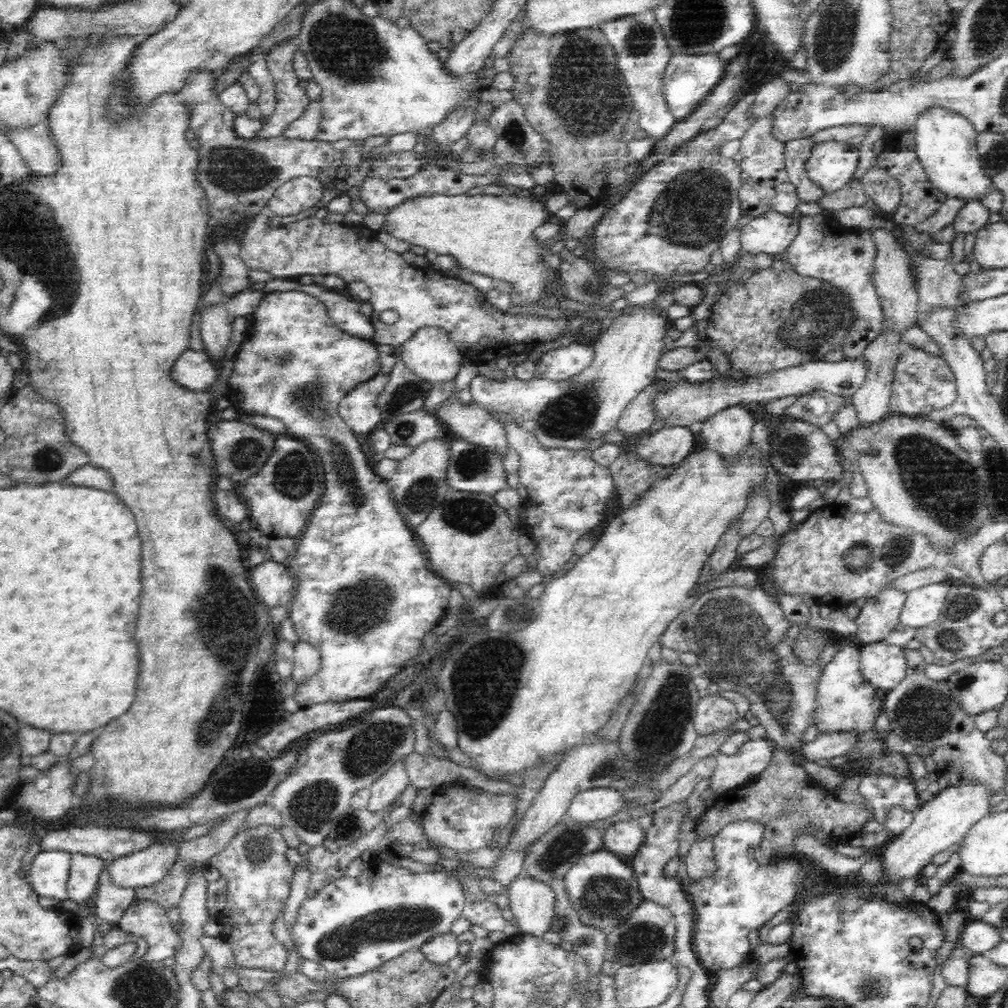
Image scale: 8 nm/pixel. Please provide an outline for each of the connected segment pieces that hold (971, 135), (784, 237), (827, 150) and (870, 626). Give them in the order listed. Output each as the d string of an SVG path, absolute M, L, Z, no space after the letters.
M942 109L928 111L919 118L915 132L916 153L922 170L928 175L932 186L948 198L981 203L980 200L995 188L993 175L986 173L980 165L974 142L978 132L960 115Z
M767 212L750 221L740 229L740 252L772 254L775 257L792 242L798 232L794 217Z
M827 141L813 144L810 153L804 160L802 171L804 171L806 178L814 184L822 187L826 192L833 192L852 178L858 163L859 154L851 150L849 143Z
M895 582L886 584L874 596L866 597L859 609L855 622L859 625L857 632L862 643L881 641L895 628L898 612L908 592Z

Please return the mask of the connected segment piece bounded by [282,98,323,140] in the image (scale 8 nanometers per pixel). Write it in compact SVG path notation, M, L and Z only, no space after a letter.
M311 100L304 106L304 110L285 126L282 134L290 140L315 140L320 128L323 108L320 101Z

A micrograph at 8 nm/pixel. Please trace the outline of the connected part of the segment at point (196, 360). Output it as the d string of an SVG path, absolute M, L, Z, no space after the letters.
M188 346L178 352L166 373L172 383L195 391L211 391L217 380L216 369L206 359L206 355Z

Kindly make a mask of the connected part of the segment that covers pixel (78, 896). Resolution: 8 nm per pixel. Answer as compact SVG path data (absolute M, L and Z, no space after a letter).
M72 853L71 869L67 884L67 898L87 904L92 892L97 891L104 860L93 854Z

